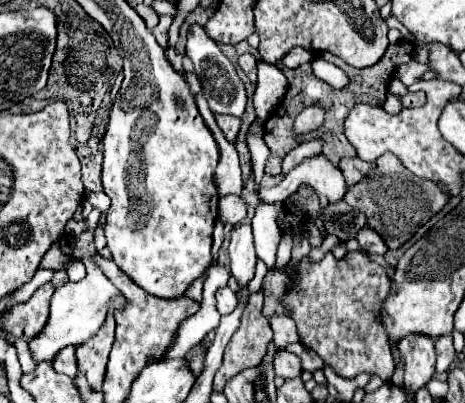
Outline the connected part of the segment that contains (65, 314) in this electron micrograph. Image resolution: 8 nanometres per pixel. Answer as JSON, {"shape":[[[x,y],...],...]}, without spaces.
{"shape":[[[82,258],[82,262],[86,265],[87,276],[81,282],[67,282],[55,288],[53,298],[51,298],[49,320],[45,328],[29,342],[29,350],[35,364],[43,360],[53,360],[53,356],[65,346],[83,344],[89,336],[93,336],[101,328],[101,322],[105,322],[105,314],[109,308],[121,308],[121,304],[125,304],[117,288],[109,284],[109,280],[105,278],[105,274],[101,272],[101,268],[97,266],[93,258]]]}

